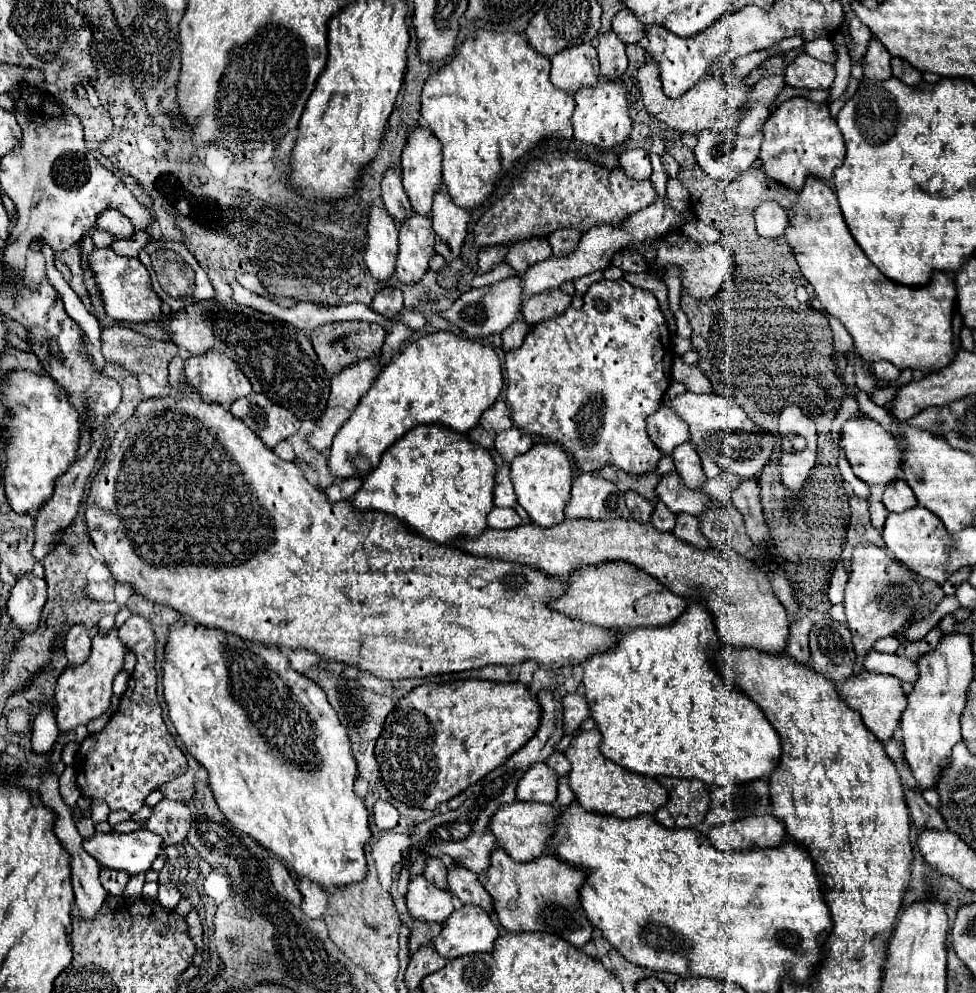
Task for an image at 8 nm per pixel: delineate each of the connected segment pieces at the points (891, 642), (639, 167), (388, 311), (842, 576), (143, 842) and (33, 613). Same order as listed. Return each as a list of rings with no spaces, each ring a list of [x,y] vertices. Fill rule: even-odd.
[[[893,635],[891,637],[883,637],[883,639],[875,641],[875,645],[873,645],[873,649],[881,651],[881,653],[895,653],[897,647],[899,647],[899,639],[893,637]]]
[[[627,149],[619,155],[619,167],[635,179],[649,179],[651,175],[651,161],[645,149]]]
[[[381,287],[377,295],[373,297],[371,309],[385,315],[385,317],[395,317],[403,309],[403,295],[401,289],[397,287]]]
[[[839,565],[839,567],[833,571],[833,577],[831,577],[829,587],[827,587],[827,599],[829,599],[831,603],[841,603],[841,601],[843,601],[845,583],[847,583],[847,571]]]
[[[141,829],[135,833],[95,833],[93,839],[83,841],[87,853],[91,853],[103,867],[121,869],[129,875],[147,873],[153,861],[163,851],[163,837]]]
[[[23,573],[21,577],[17,577],[17,585],[11,589],[7,611],[21,631],[31,633],[39,625],[45,601],[47,601],[45,581],[35,577],[33,573]]]

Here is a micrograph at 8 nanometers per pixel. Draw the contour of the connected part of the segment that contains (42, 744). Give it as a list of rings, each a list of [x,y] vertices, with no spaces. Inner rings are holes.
[[[43,707],[41,713],[33,721],[33,737],[31,745],[35,753],[49,753],[59,735],[59,727],[55,723],[53,707]]]

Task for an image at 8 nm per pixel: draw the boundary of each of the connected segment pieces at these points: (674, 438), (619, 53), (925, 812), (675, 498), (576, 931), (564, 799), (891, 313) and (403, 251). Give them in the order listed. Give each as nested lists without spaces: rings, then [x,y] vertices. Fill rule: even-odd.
[[[661,405],[659,411],[649,417],[647,433],[649,433],[651,441],[655,443],[655,447],[657,447],[663,455],[669,455],[677,445],[689,441],[687,423],[685,423],[683,419],[679,419],[679,417],[677,417],[671,409],[667,409],[665,405]]]
[[[607,31],[599,35],[599,63],[601,63],[601,77],[619,79],[627,69],[627,53],[625,43],[619,39],[615,31]]]
[[[907,789],[905,799],[907,799],[911,819],[919,829],[925,829],[925,827],[927,829],[939,829],[939,831],[947,829],[943,825],[943,817],[939,817],[939,811],[935,807],[931,807],[919,793],[915,793],[913,789]]]
[[[673,471],[673,473],[667,473],[661,477],[657,489],[657,501],[665,503],[669,507],[669,511],[673,513],[691,513],[691,515],[701,515],[703,509],[709,505],[709,497],[703,495],[701,491],[693,491],[693,489],[687,489],[681,481],[679,481],[679,475]]]
[[[503,849],[491,853],[491,867],[479,875],[481,885],[493,899],[493,909],[499,923],[511,933],[523,931],[547,931],[563,937],[575,947],[583,947],[593,933],[591,923],[579,901],[579,887],[585,881],[585,873],[559,861],[553,855],[541,855],[527,863],[515,863]]]
[[[567,775],[559,777],[559,795],[557,795],[559,805],[569,805],[573,799],[575,799],[575,793],[569,787],[569,777]]]
[[[807,177],[803,189],[799,191],[799,201],[787,211],[775,201],[765,201],[755,209],[755,227],[761,237],[785,237],[793,249],[793,255],[801,267],[803,277],[815,287],[815,295],[823,309],[833,313],[853,335],[855,351],[865,361],[885,359],[899,369],[921,369],[939,371],[953,359],[953,307],[955,307],[955,283],[947,273],[933,273],[931,281],[921,287],[909,287],[887,279],[863,253],[853,235],[849,233],[837,195],[825,181],[817,177]]]
[[[411,211],[411,215],[399,225],[399,253],[395,275],[405,283],[415,283],[427,271],[427,263],[435,253],[435,235],[431,233],[431,221],[427,215]]]

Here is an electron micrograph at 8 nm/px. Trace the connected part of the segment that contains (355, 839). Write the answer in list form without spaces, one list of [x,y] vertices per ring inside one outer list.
[[[183,621],[183,625],[171,627],[169,641],[165,645],[165,661],[163,661],[163,695],[169,707],[169,719],[173,727],[177,729],[185,749],[199,761],[201,767],[209,771],[209,785],[213,789],[215,801],[223,815],[231,821],[233,827],[239,831],[247,833],[253,837],[259,845],[263,845],[269,853],[277,855],[283,865],[295,875],[309,879],[325,889],[339,889],[349,883],[359,883],[367,875],[367,859],[365,859],[365,843],[371,839],[371,829],[369,829],[369,811],[363,803],[363,799],[355,793],[355,779],[357,779],[357,763],[353,759],[351,751],[351,739],[347,735],[345,725],[339,721],[335,709],[327,701],[323,689],[319,689],[311,679],[299,675],[289,667],[287,657],[267,645],[243,641],[241,637],[217,631],[217,629],[207,629],[199,627],[191,621]]]

